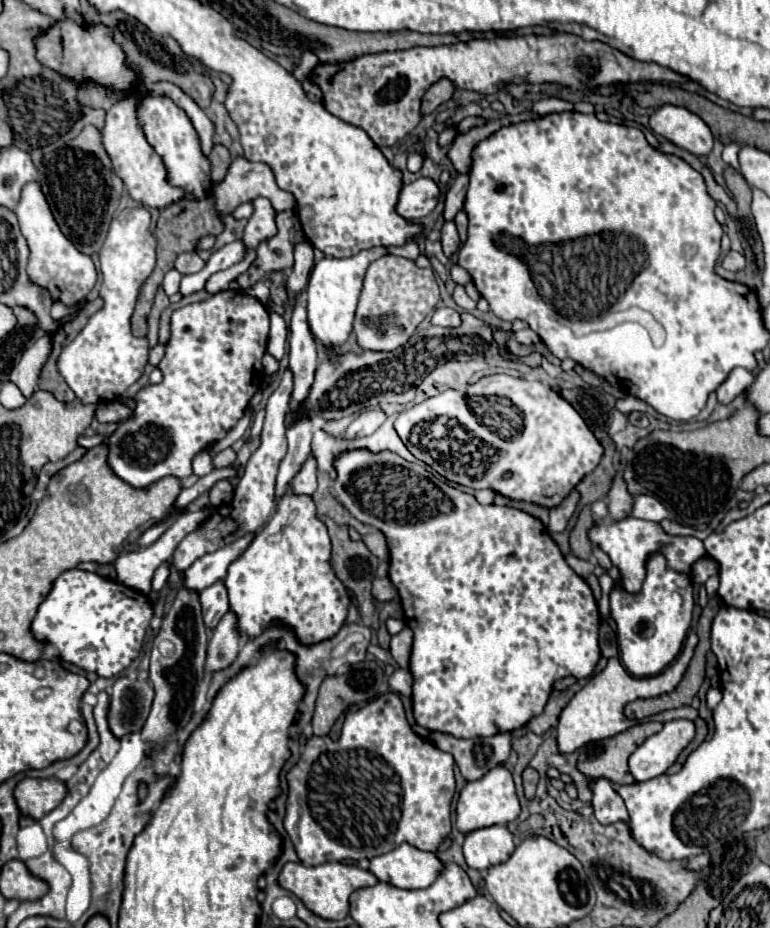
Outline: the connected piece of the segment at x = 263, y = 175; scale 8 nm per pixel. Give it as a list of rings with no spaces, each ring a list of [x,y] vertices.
[[[237,157],[237,159],[233,159],[225,181],[215,187],[215,209],[217,209],[219,215],[227,215],[237,205],[241,205],[245,201],[253,201],[253,199],[257,199],[259,196],[267,197],[271,201],[275,212],[295,209],[293,195],[285,193],[283,189],[279,189],[279,185],[275,183],[275,177],[273,177],[273,169],[269,169],[269,165],[265,165],[265,163],[251,163],[245,157]]]

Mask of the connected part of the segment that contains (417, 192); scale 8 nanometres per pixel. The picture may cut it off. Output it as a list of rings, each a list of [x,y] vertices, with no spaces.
[[[417,179],[401,189],[399,201],[397,201],[397,213],[409,221],[417,221],[425,215],[429,215],[437,203],[439,203],[439,187],[433,179]]]

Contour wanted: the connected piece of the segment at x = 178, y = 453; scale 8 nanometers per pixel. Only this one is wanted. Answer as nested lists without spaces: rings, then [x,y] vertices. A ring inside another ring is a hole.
[[[219,291],[205,301],[175,309],[171,315],[171,339],[165,345],[165,357],[159,363],[159,369],[163,371],[163,383],[143,387],[135,395],[137,407],[133,411],[133,419],[123,421],[117,431],[107,437],[109,465],[115,475],[133,487],[149,487],[167,475],[179,479],[189,477],[193,473],[193,457],[211,443],[221,441],[229,429],[235,427],[235,423],[245,413],[247,403],[261,387],[261,359],[267,349],[267,335],[267,309],[261,301],[245,295],[243,291]]]

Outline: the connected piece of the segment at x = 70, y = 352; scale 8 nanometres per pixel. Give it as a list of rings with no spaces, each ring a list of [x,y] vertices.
[[[145,205],[125,209],[111,221],[107,239],[99,251],[101,257],[101,297],[105,305],[91,315],[83,331],[63,347],[57,369],[67,385],[75,391],[81,403],[103,403],[119,399],[129,385],[133,385],[145,365],[149,345],[145,337],[135,337],[131,333],[131,315],[143,281],[151,275],[155,267],[155,247],[157,241],[151,231],[151,211]]]

